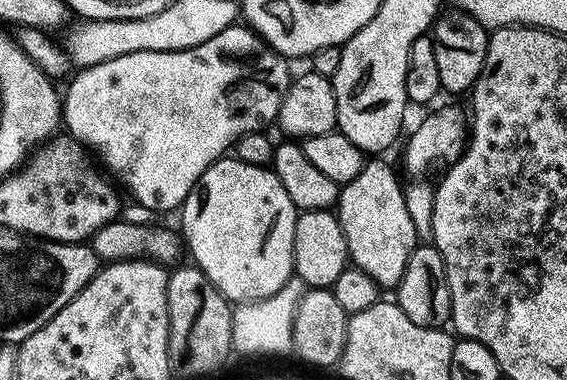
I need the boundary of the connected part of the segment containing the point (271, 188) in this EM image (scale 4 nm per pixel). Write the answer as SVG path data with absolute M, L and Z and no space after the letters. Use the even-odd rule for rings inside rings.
M237 157L218 159L190 190L189 197L181 205L181 215L180 235L188 248L188 255L190 251L194 258L191 260L231 304L272 297L272 293L276 293L276 289L280 289L294 274L294 226L299 212L273 170L257 167L254 162L244 163Z

